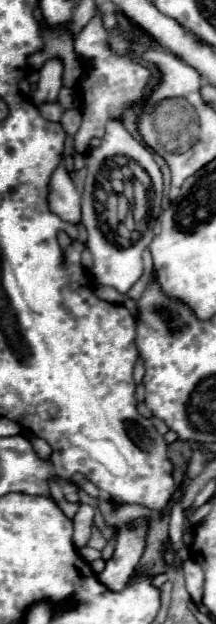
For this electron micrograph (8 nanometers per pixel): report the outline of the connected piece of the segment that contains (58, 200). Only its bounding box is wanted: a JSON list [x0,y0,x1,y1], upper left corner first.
[48,163,80,223]

